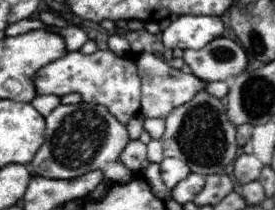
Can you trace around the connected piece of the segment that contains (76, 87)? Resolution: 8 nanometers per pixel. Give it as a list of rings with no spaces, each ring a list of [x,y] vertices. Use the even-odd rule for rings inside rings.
[[[79,51],[75,53],[67,53],[63,55],[61,59],[41,67],[35,77],[33,77],[33,83],[35,83],[35,91],[37,95],[67,95],[67,93],[81,93],[83,95],[83,101],[85,103],[99,103],[99,105],[105,105],[121,123],[127,123],[133,115],[137,115],[137,111],[141,109],[141,79],[137,75],[137,65],[135,65],[135,59],[133,57],[117,57],[113,55],[111,51],[95,51],[91,55],[83,55]]]

